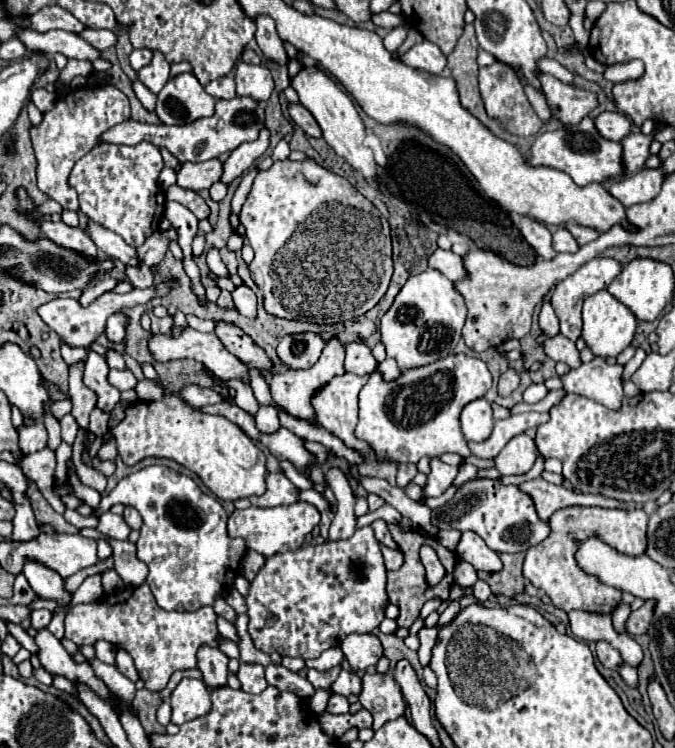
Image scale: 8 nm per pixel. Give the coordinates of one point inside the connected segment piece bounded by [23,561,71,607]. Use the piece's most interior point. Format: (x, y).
(46, 583)

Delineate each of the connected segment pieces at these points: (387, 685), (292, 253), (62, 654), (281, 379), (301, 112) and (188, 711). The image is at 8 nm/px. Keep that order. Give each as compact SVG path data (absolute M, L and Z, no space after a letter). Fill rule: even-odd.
M367 671L363 675L363 691L359 695L361 705L371 711L373 715L373 729L377 731L383 723L391 719L399 719L405 715L405 699L401 695L401 689L397 681L385 673Z
M313 159L307 161L275 161L271 169L267 171L259 171L251 191L247 195L247 201L241 209L239 215L241 223L247 229L247 239L255 251L255 259L249 265L251 271L251 279L255 281L255 285L263 291L263 307L267 313L275 315L275 317L283 317L283 319L297 319L297 321L307 321L307 323L317 323L317 325L333 325L339 321L351 321L357 319L361 315L365 315L369 309L373 309L379 299L385 295L391 275L393 275L393 261L391 261L391 235L389 235L389 223L381 217L381 213L377 211L377 207L365 199L345 177L339 177L337 173L317 165Z
M41 629L35 637L35 643L39 645L39 661L41 665L51 673L51 675L63 675L67 679L85 679L85 683L89 683L89 687L93 687L93 691L97 691L97 695L101 695L101 699L109 701L111 691L107 689L107 685L95 677L93 669L89 663L81 663L77 665L71 655L61 647L59 639L49 633L47 629Z
M331 339L319 361L309 367L309 371L287 371L287 373L281 373L281 375L271 375L269 379L269 391L271 391L271 397L273 397L273 403L283 409L285 413L289 413L291 417L295 419L305 419L305 421L315 421L315 409L311 405L311 399L313 395L323 387L327 385L333 377L337 375L343 375L345 369L343 369L343 359L345 359L345 351L341 351L341 341L339 339Z
M299 103L297 105L289 105L289 115L295 121L295 125L299 125L307 135L321 137L321 127L317 125L313 115L303 105L299 105Z
M181 679L181 683L171 693L169 703L173 709L171 723L175 725L183 725L191 719L205 717L211 711L209 689L199 679Z

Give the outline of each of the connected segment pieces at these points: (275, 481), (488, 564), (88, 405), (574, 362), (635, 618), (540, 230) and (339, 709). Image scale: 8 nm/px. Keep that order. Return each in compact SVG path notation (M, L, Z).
M269 473L265 495L251 497L251 503L255 507L279 507L279 505L287 507L297 501L299 501L299 489L283 473Z
M465 531L459 545L457 545L457 557L471 563L477 571L487 573L499 573L503 569L503 563L495 551L491 551L485 541L479 535L473 535L471 531Z
M75 363L69 367L69 401L73 403L71 415L75 417L79 429L89 429L89 413L97 403L97 395L89 391L81 381L83 363Z
M541 335L539 343L543 343L545 353L547 353L551 359L555 359L555 361L563 361L563 363L567 363L571 369L577 369L577 367L581 365L579 351L577 351L575 343L569 341L567 337L563 337L563 335L555 335L553 339L549 339L549 337Z
M645 603L641 609L631 611L631 615L625 623L625 631L629 635L645 635L649 629L651 617L653 617L653 603Z
M521 217L521 233L525 241L537 251L539 257L553 259L555 251L551 247L551 233L543 223L535 221L533 217Z
M331 695L325 711L327 713L335 713L335 715L343 715L343 713L349 711L349 701L343 695Z

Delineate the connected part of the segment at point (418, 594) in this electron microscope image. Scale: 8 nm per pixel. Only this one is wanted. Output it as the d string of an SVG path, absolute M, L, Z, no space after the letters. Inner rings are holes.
M391 525L391 535L395 537L395 541L399 543L403 555L405 555L405 563L399 571L389 571L389 579L387 579L387 595L389 595L389 603L395 603L399 609L401 609L401 617L397 617L397 625L399 627L411 627L413 621L419 617L419 611L421 607L425 605L425 601L433 599L433 597L441 597L443 601L449 597L449 589L453 585L453 569L455 569L455 563L457 563L457 557L453 551L445 549L435 537L425 537L421 535L419 531L401 531L399 525ZM421 545L431 545L437 555L439 555L439 561L443 563L445 567L445 577L435 585L435 587L429 587L427 585L427 579L425 579L425 567L423 563L419 561L419 549Z

